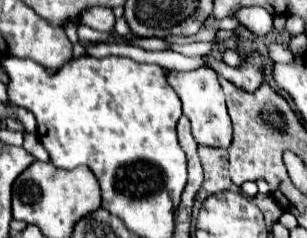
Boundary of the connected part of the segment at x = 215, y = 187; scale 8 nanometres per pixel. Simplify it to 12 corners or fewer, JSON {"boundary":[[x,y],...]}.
{"boundary":[[199,147],[205,171],[193,205],[193,221],[207,197],[241,191],[227,173],[227,149]]}

